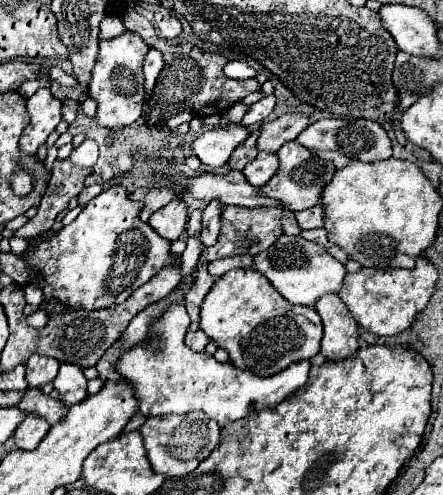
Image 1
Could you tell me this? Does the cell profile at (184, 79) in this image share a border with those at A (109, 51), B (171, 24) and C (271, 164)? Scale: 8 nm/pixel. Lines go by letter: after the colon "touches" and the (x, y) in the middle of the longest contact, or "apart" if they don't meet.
A: touches (139, 36)
B: touches (160, 35)
C: apart

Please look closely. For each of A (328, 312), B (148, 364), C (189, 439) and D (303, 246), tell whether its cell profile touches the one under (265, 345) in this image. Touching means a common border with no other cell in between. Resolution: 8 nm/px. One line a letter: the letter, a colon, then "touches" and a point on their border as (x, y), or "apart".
A: touches (321, 327)
B: touches (267, 375)
C: apart
D: touches (278, 292)

